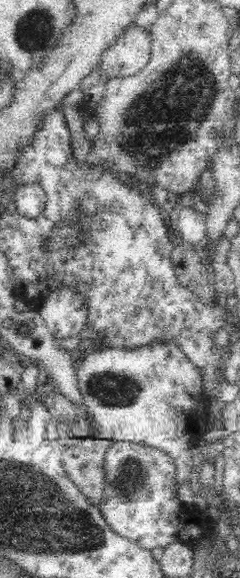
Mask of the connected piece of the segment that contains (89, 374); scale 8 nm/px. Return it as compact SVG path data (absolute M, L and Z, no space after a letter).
M163 333L153 338L149 344L136 347L86 347L85 354L76 367L76 384L96 434L109 441L161 448L174 458L180 483L189 480L194 467L191 451L193 442L201 440L211 430L211 424L207 420L211 418L214 402L209 396L205 396L201 370L188 358L178 340Z

